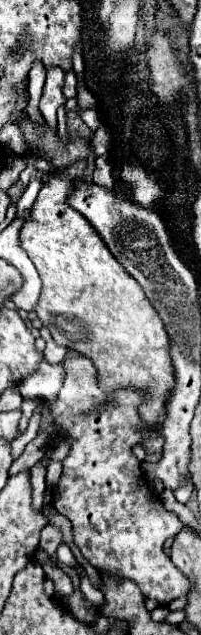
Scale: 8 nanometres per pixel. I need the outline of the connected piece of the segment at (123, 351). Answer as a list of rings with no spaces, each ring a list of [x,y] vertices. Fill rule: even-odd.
[[[86,161],[74,163],[64,173],[54,173],[48,177],[44,187],[38,193],[36,203],[30,209],[30,217],[24,221],[20,229],[20,245],[26,249],[28,257],[34,261],[40,279],[42,279],[42,295],[36,307],[36,315],[44,327],[50,329],[54,341],[58,345],[66,345],[84,357],[88,357],[98,369],[98,385],[106,393],[114,393],[118,389],[138,389],[146,395],[146,399],[138,405],[140,419],[154,429],[166,417],[166,401],[174,389],[174,367],[170,357],[170,339],[154,305],[144,295],[142,287],[118,265],[116,257],[108,251],[106,243],[92,229],[92,225],[70,205],[66,205],[66,197],[72,191],[74,179],[78,179],[86,169]]]

